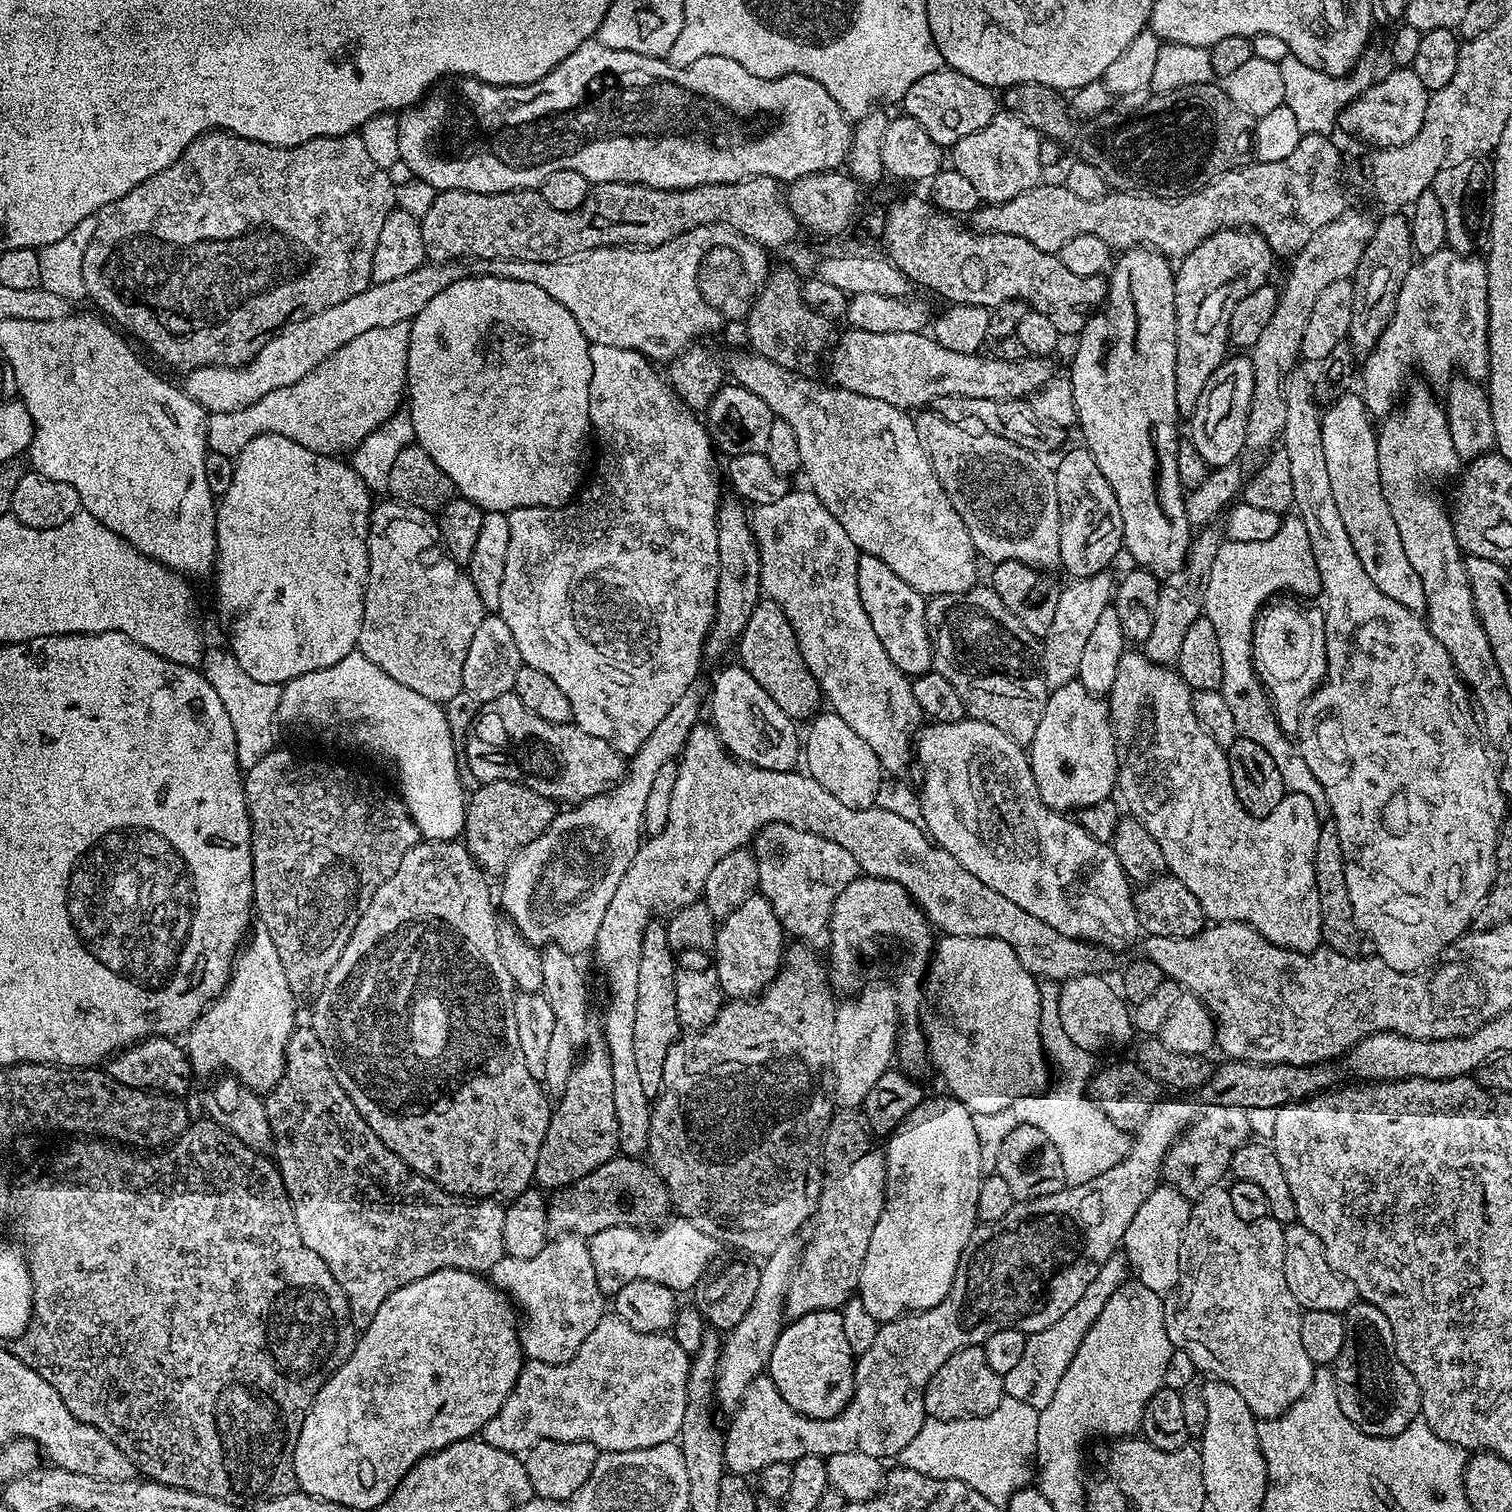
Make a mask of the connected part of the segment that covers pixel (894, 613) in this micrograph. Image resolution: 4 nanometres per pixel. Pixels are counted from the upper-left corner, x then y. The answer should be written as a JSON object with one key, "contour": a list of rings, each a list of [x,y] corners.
{"contour":[[[861,555],[858,562],[858,592],[862,598],[862,606],[866,606],[866,614],[870,614],[870,624],[874,626],[874,634],[878,634],[878,642],[886,646],[886,654],[902,670],[905,676],[915,678],[921,676],[923,672],[933,671],[932,666],[932,637],[930,631],[930,621],[926,619],[926,610],[928,609],[926,598],[914,586],[902,582],[886,562],[882,562],[873,556]]]}

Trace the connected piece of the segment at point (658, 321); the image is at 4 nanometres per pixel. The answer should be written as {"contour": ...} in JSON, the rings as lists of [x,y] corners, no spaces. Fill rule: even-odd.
{"contour":[[[703,224],[678,234],[665,244],[592,248],[579,258],[554,262],[476,260],[474,266],[477,273],[530,282],[530,286],[546,290],[554,302],[562,302],[562,306],[574,314],[589,345],[618,346],[622,350],[640,352],[653,362],[671,362],[678,353],[699,341],[696,340],[699,336],[747,317],[769,279],[768,256],[762,245],[746,238],[729,224]]]}

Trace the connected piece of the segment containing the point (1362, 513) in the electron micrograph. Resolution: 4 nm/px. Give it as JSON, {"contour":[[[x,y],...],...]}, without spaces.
{"contour":[[[1352,390],[1345,391],[1323,409],[1320,418],[1322,451],[1326,453],[1334,502],[1338,502],[1338,514],[1342,514],[1346,534],[1350,534],[1350,542],[1354,546],[1354,554],[1358,554],[1358,562],[1362,562],[1362,570],[1370,574],[1370,582],[1374,582],[1386,598],[1394,598],[1394,602],[1402,602],[1402,606],[1420,614],[1426,609],[1426,590],[1422,590],[1422,578],[1414,574],[1414,566],[1410,566],[1410,558],[1406,558],[1398,526],[1382,494],[1377,429],[1368,415],[1363,395],[1356,393],[1355,396],[1354,393]]]}

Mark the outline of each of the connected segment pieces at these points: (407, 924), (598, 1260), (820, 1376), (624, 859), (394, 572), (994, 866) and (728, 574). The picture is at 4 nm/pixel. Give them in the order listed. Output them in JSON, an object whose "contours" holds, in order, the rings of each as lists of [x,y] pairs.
{"contours":[[[[424,840],[415,844],[410,850],[406,850],[406,858],[402,858],[398,870],[394,870],[394,874],[390,878],[386,878],[386,882],[382,882],[382,886],[378,886],[378,890],[370,898],[370,902],[360,913],[358,922],[350,934],[350,942],[346,942],[338,962],[334,962],[322,990],[316,995],[315,1001],[311,1005],[313,1008],[310,1026],[314,1030],[314,1034],[318,1034],[318,1042],[322,1042],[322,1046],[326,1050],[326,1058],[330,1062],[330,1070],[334,1070],[334,1078],[338,1078],[338,1082],[342,1086],[342,1090],[346,1090],[350,1102],[354,1102],[358,1114],[362,1114],[362,1118],[366,1118],[370,1130],[374,1130],[374,1134],[378,1134],[381,1142],[394,1154],[398,1154],[398,1158],[402,1158],[418,1174],[422,1174],[427,1180],[433,1180],[438,1187],[445,1188],[454,1196],[465,1198],[504,1198],[500,1196],[508,1196],[507,1198],[515,1198],[533,1183],[536,1175],[536,1163],[538,1162],[538,1150],[542,1146],[542,1138],[546,1138],[546,1130],[550,1126],[553,1109],[550,1104],[548,1108],[549,1097],[546,1095],[541,1081],[535,1080],[530,1074],[530,1070],[526,1070],[526,1058],[522,1058],[522,1042],[518,1042],[518,1022],[514,1022],[514,1002],[517,993],[514,991],[510,974],[502,963],[502,954],[498,946],[498,930],[496,929],[498,917],[496,917],[497,909],[494,907],[494,888],[493,885],[492,888],[488,885],[487,879],[489,880],[489,877],[473,862],[468,849],[464,847],[463,843],[456,840]]],[[[683,1218],[669,1219],[655,1230],[631,1228],[625,1224],[610,1226],[610,1230],[602,1230],[588,1240],[588,1249],[591,1257],[594,1258],[594,1278],[598,1278],[598,1286],[608,1298],[615,1297],[616,1292],[622,1290],[622,1286],[630,1286],[630,1282],[639,1280],[658,1282],[677,1294],[688,1292],[703,1278],[708,1263],[716,1256],[716,1248],[718,1248],[718,1241],[715,1238],[708,1236],[698,1226],[694,1226],[694,1222]]],[[[827,1308],[795,1317],[781,1332],[766,1372],[794,1411],[815,1420],[837,1416],[856,1391],[856,1360],[842,1327],[842,1311]]],[[[697,679],[695,684],[674,702],[670,714],[654,726],[650,738],[642,742],[637,752],[632,753],[626,764],[623,780],[607,794],[595,796],[582,803],[557,811],[550,826],[538,834],[526,846],[522,846],[512,855],[512,861],[502,873],[500,888],[498,884],[498,904],[510,923],[516,928],[523,940],[537,946],[555,946],[566,952],[581,954],[595,949],[598,938],[598,926],[602,926],[602,918],[614,898],[614,890],[618,890],[618,882],[622,882],[622,874],[630,870],[630,862],[634,862],[634,854],[638,854],[642,843],[644,827],[644,811],[646,798],[650,798],[650,786],[654,786],[654,778],[658,770],[667,767],[680,753],[684,751],[690,730],[701,723],[700,711],[705,711],[706,701],[710,696],[709,681]]],[[[391,498],[385,500],[385,504],[377,503],[373,507],[372,517],[368,523],[368,581],[364,587],[364,613],[362,614],[358,651],[366,658],[370,658],[370,662],[374,662],[374,666],[378,666],[378,670],[386,670],[386,674],[390,674],[390,678],[394,678],[394,682],[402,682],[402,686],[410,686],[410,690],[415,690],[418,694],[423,694],[426,698],[445,705],[456,694],[464,691],[462,670],[466,654],[469,653],[470,642],[473,641],[477,627],[481,625],[486,615],[486,609],[482,598],[478,598],[478,590],[474,590],[467,571],[450,558],[447,548],[444,547],[440,538],[437,517],[418,506],[404,504],[401,500]]],[[[971,718],[949,724],[929,723],[915,741],[914,760],[917,765],[920,763],[920,768],[924,771],[924,781],[920,784],[920,790],[918,789],[919,815],[922,817],[923,827],[929,837],[941,848],[954,854],[954,858],[958,858],[958,862],[962,862],[962,866],[966,866],[966,870],[970,870],[970,874],[974,874],[976,878],[986,882],[986,886],[998,890],[998,894],[1002,894],[1002,898],[1010,898],[1010,902],[1014,902],[1014,906],[1022,906],[1022,910],[1026,910],[1026,914],[1034,914],[1034,918],[1046,922],[1046,926],[1054,926],[1054,930],[1058,930],[1064,936],[1072,936],[1076,940],[1086,940],[1089,944],[1115,950],[1115,948],[1123,946],[1124,939],[1132,931],[1134,933],[1137,931],[1134,892],[1130,887],[1127,874],[1122,870],[1122,866],[1114,854],[1111,843],[1094,838],[1086,829],[1081,828],[1075,819],[1069,818],[1065,813],[1048,808],[1046,802],[1042,802],[1042,798],[1038,794],[1036,779],[1032,773],[1032,761],[1029,753],[1021,745],[1014,743],[1006,734],[1002,734],[1002,730],[998,730],[998,726],[990,726],[986,722]]],[[[725,499],[720,506],[718,522],[718,590],[716,591],[716,617],[704,643],[704,660],[716,660],[728,643],[738,638],[750,618],[756,603],[762,599],[760,587],[760,555],[752,533],[749,513],[739,499]]]]}

